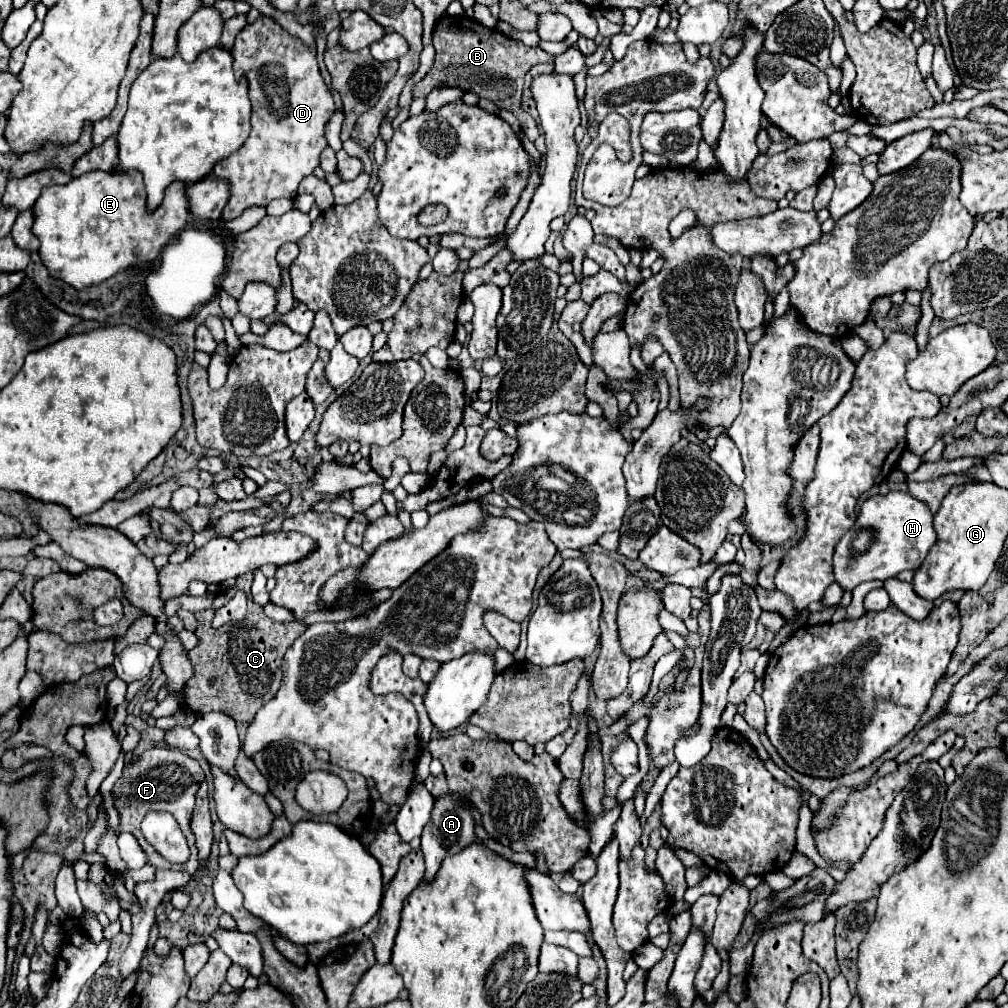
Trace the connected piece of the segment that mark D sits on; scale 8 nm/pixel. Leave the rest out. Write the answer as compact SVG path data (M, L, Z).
M263 15L247 25L237 35L231 53L233 69L247 75L253 113L247 141L213 167L213 175L231 179L231 199L223 211L225 221L239 217L247 207L265 207L277 197L295 199L301 179L319 165L319 155L327 147L325 125L335 111L315 59L315 47L307 47L289 35L271 17Z

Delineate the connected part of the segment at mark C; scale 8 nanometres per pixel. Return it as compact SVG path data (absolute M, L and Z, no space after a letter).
M247 593L249 611L243 621L225 623L219 629L211 627L211 617L207 611L197 613L199 627L195 631L199 643L195 649L187 651L193 665L193 677L183 687L183 701L193 713L219 711L233 717L237 723L251 723L255 713L271 701L283 679L281 661L285 651L305 633L305 625L297 621L277 623L265 617L263 607L253 601Z

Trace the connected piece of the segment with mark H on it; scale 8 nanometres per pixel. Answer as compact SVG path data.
M889 491L887 495L873 495L861 505L855 525L843 535L833 557L835 581L851 591L869 579L889 579L905 569L917 569L933 543L937 533L933 527L933 513L927 503L913 499L907 491Z

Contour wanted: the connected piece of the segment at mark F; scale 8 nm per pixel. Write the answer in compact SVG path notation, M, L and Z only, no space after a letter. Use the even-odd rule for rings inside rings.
M155 747L155 749L141 753L131 765L123 769L123 777L115 785L117 809L121 813L121 831L129 831L129 833L141 831L141 821L149 811L169 811L181 825L183 835L187 837L189 847L191 847L189 859L177 865L177 869L189 871L193 875L199 867L199 859L197 859L195 833L191 831L191 819L193 819L193 809L195 809L195 797L203 781L205 781L205 775L199 763L191 763L191 761L183 763L181 751Z

